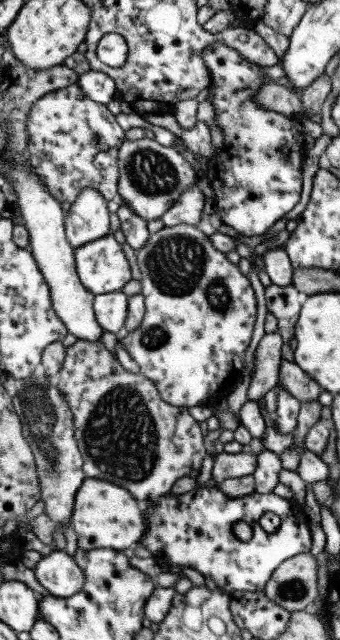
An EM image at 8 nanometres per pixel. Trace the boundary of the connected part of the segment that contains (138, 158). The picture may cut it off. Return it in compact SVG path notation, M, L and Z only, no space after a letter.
M145 137L140 140L123 138L118 148L116 168L116 191L121 202L146 222L161 217L198 180L192 166L173 147L160 146L154 139Z

